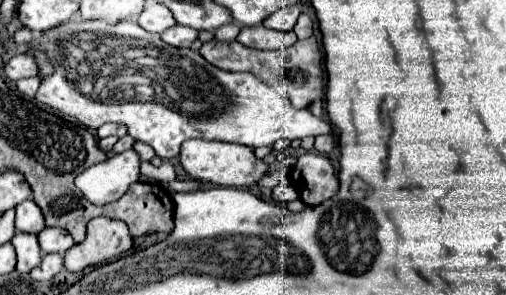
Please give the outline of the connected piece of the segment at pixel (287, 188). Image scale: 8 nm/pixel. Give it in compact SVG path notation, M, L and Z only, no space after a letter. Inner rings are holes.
M278 184L278 186L274 186L274 198L278 200L278 202L292 202L292 200L296 200L298 198L298 192L296 192L296 188L292 186L292 184Z

